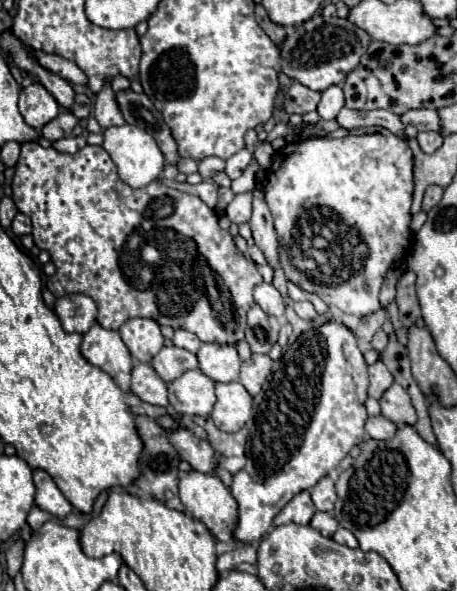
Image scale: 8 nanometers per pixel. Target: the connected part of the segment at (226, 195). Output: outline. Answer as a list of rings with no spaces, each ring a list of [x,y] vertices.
[[[218,188],[218,204],[216,204],[216,210],[224,212],[226,206],[232,202],[234,198],[234,192],[230,188]]]

